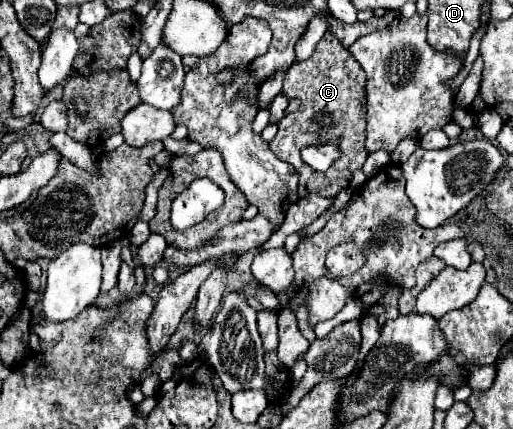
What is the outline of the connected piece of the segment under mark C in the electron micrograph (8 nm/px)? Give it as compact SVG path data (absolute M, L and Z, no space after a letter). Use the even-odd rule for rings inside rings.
M327 31L317 43L313 55L307 61L295 61L283 79L281 93L301 101L299 109L285 115L279 123L279 131L269 143L271 151L285 163L299 171L299 197L309 193L321 197L335 197L341 189L347 189L351 173L361 169L369 151L365 149L365 73L353 55L341 45L341 41ZM323 139L341 141L341 157L329 171L309 171L299 157L301 147L309 143L323 143Z

